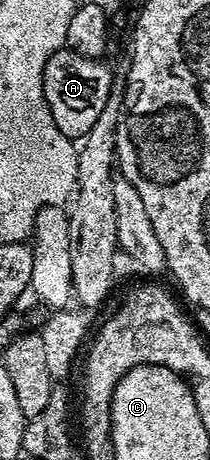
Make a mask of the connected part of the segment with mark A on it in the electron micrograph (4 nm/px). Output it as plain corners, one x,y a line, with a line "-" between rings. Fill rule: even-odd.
56,52
45,67
45,97
49,109
55,118
55,126
59,126
61,133
70,138
84,138
89,135
95,122
99,122
99,114
103,114
103,106
107,106
114,86
113,72
105,62
88,60
76,52

